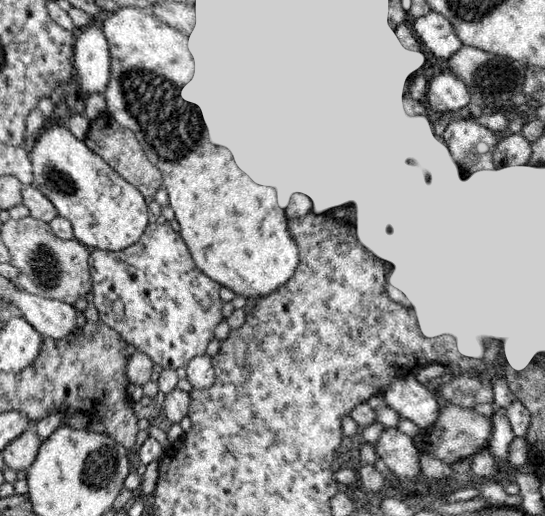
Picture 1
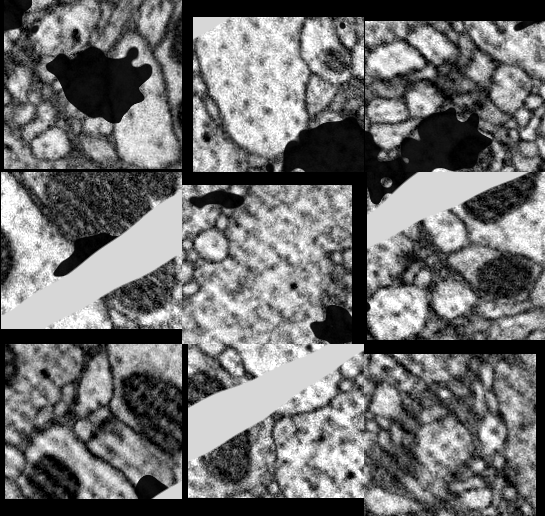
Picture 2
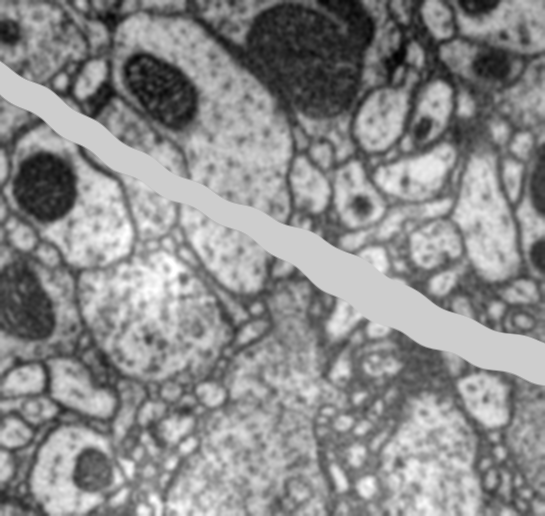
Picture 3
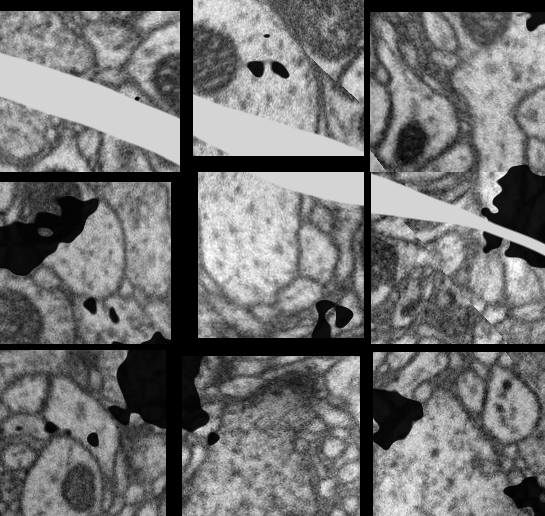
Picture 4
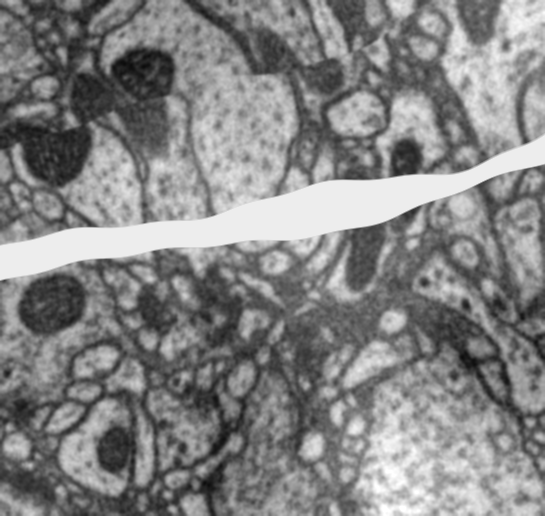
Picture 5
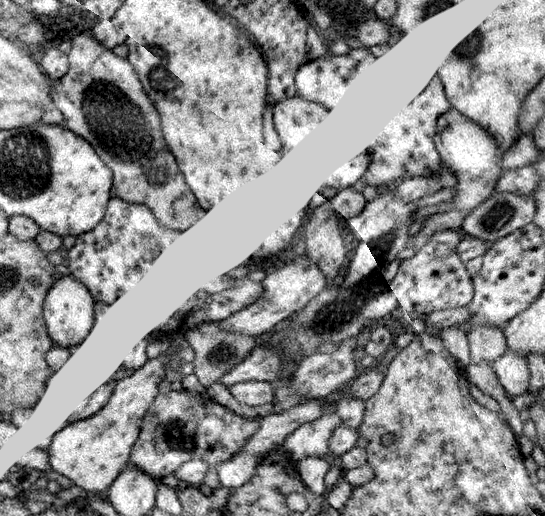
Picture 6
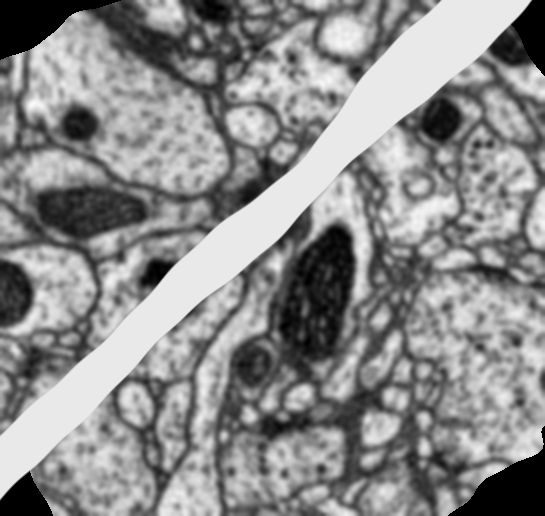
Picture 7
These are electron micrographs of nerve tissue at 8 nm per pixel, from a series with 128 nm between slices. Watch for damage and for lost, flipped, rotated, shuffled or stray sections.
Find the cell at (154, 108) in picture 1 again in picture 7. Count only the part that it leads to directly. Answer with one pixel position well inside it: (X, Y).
(149, 121)

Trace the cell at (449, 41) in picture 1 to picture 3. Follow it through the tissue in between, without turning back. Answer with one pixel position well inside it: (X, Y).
(437, 17)

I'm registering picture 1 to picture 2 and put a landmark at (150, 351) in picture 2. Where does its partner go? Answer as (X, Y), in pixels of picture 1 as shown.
(153, 46)

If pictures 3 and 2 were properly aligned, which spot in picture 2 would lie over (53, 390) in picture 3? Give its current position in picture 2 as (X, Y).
(438, 72)

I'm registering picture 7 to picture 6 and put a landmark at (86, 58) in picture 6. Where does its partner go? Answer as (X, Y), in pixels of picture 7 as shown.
(2, 160)

